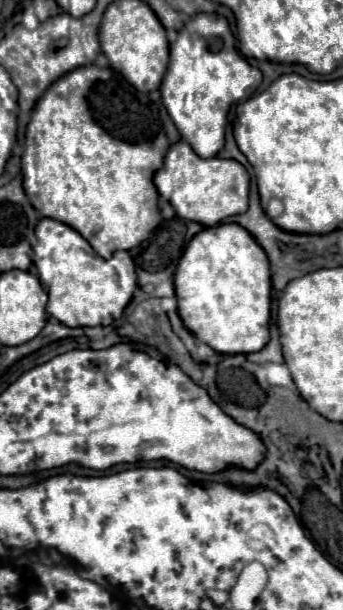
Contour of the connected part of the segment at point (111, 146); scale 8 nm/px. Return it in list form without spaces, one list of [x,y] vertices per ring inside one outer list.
[[[90,64],[90,66],[77,68],[64,74],[44,92],[44,96],[38,100],[36,108],[32,110],[32,118],[30,118],[30,124],[26,128],[26,150],[22,154],[22,186],[24,186],[28,200],[38,210],[40,216],[68,224],[70,228],[80,232],[102,258],[110,258],[116,250],[132,250],[134,246],[144,242],[152,234],[152,230],[160,224],[162,218],[160,218],[160,210],[158,210],[158,190],[154,188],[152,176],[156,170],[162,168],[162,162],[164,162],[168,148],[170,148],[168,138],[164,134],[164,128],[162,128],[158,114],[152,110],[152,104],[146,98],[140,98],[138,92],[112,68],[98,68],[98,66]]]

